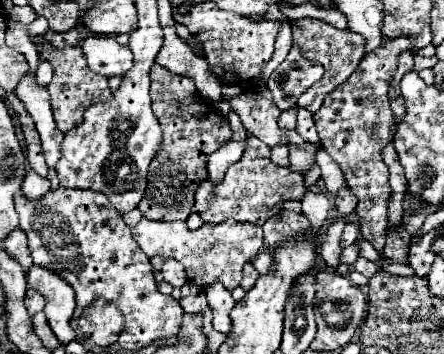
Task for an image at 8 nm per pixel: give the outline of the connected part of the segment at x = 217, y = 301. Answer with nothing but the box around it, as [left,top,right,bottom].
[204,283,236,333]

